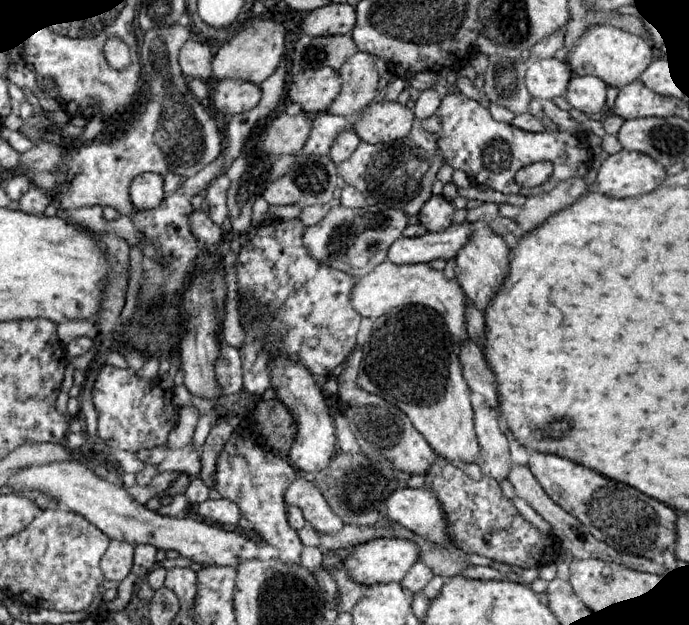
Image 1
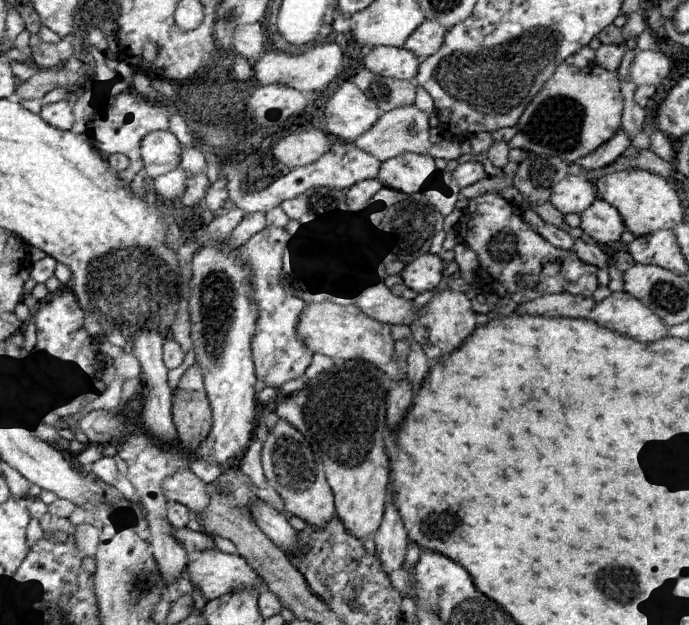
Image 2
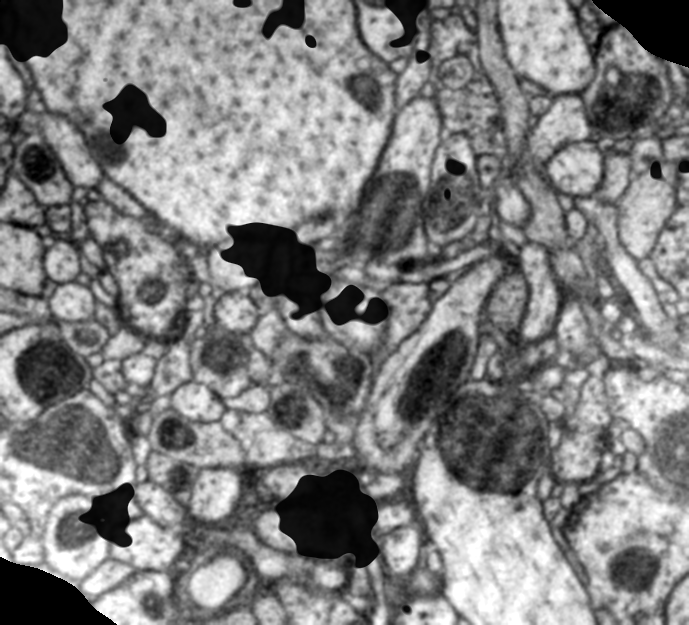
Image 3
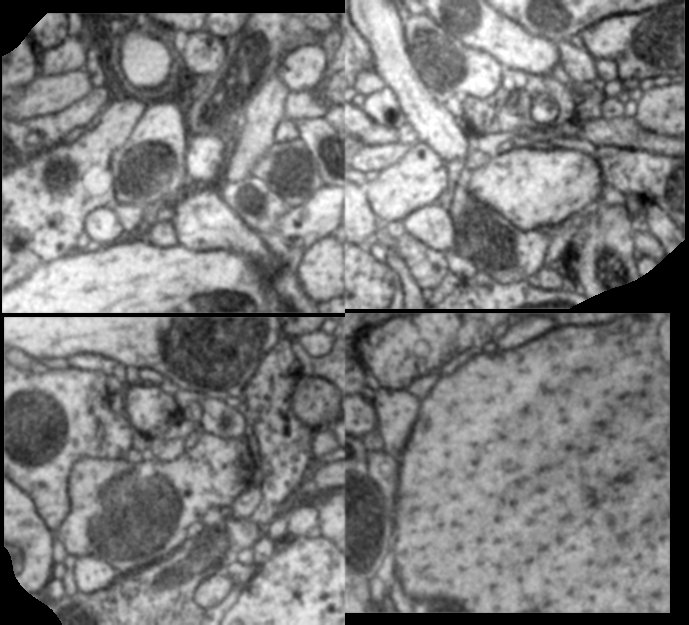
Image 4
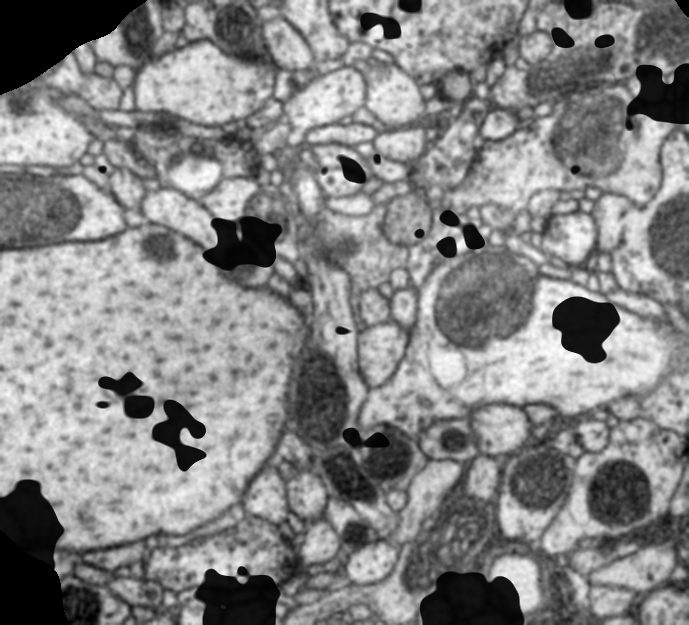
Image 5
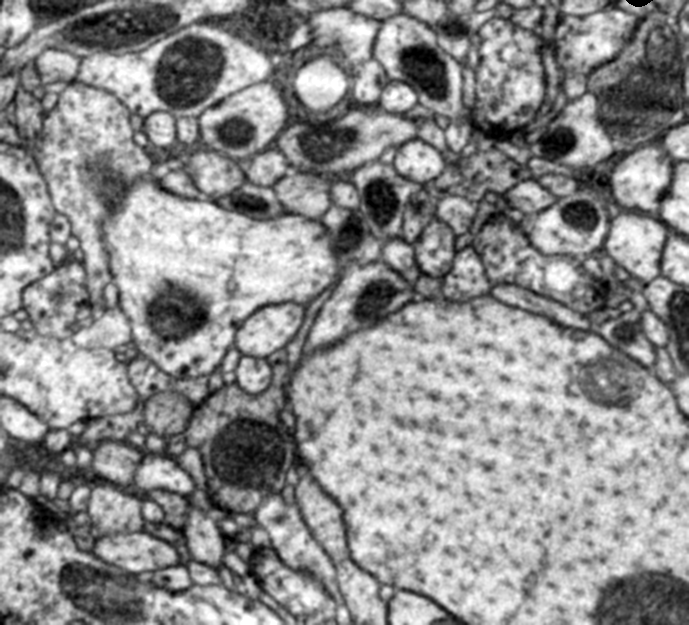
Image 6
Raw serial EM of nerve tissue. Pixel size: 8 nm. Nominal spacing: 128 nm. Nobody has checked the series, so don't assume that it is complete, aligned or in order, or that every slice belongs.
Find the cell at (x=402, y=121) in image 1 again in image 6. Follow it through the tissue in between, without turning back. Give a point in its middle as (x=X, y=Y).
(x=416, y=161)

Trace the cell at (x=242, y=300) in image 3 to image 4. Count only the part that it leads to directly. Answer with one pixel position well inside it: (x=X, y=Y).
(x=355, y=415)

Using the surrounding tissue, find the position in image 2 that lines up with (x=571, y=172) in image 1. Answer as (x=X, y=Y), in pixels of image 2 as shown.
(x=565, y=294)

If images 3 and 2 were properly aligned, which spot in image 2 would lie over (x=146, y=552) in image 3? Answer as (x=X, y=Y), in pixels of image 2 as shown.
(x=372, y=16)

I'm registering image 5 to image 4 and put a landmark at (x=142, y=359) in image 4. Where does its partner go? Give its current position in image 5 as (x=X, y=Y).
(x=569, y=286)

